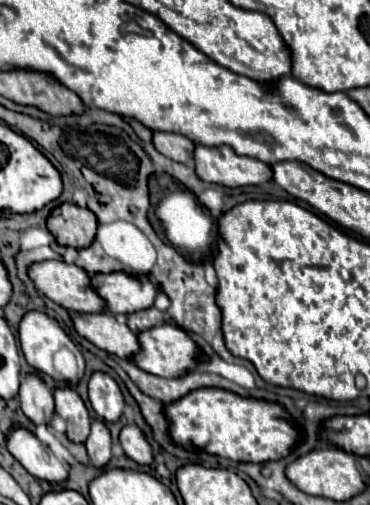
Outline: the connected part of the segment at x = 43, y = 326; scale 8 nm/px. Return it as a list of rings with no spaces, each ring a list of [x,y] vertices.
[[[29,312],[23,316],[19,326],[19,340],[25,360],[33,370],[51,376],[55,382],[61,382],[61,376],[53,368],[53,354],[61,348],[69,348],[77,358],[79,378],[83,378],[85,362],[81,352],[63,332],[63,328],[43,312]]]

